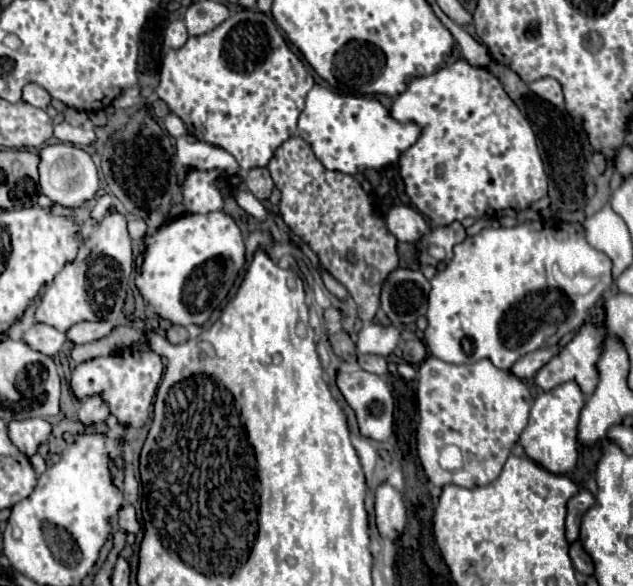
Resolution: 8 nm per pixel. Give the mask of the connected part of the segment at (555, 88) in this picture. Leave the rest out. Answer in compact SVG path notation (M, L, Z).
M543 77L543 79L537 79L533 81L531 85L531 91L535 91L537 95L541 95L543 99L547 99L549 103L553 105L563 105L563 89L561 89L561 83L553 77Z

